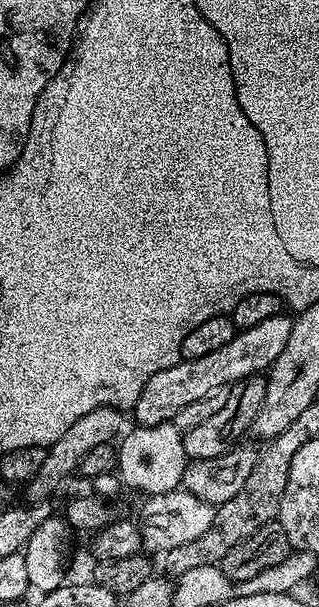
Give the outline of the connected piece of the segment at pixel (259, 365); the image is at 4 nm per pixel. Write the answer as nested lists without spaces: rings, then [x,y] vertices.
[[[276,320],[264,321],[250,329],[234,332],[227,347],[213,351],[203,359],[182,359],[175,367],[167,367],[167,371],[151,375],[147,387],[143,387],[139,399],[133,404],[131,416],[134,417],[134,422],[138,426],[159,424],[187,407],[187,403],[195,403],[217,391],[213,389],[224,390],[243,379],[264,374],[275,363],[275,359],[279,359],[285,346],[284,340],[280,336],[277,338],[277,324]]]

